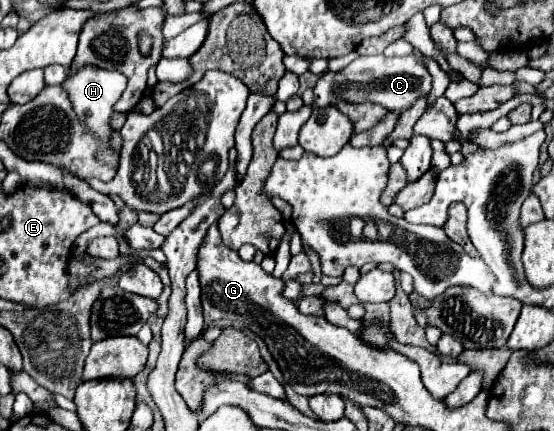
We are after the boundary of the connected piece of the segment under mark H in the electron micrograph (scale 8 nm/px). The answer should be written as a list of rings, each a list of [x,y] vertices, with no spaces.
[[[86,66],[76,74],[68,74],[68,78],[64,80],[64,90],[68,92],[72,106],[76,110],[76,114],[80,116],[80,120],[92,128],[94,134],[98,134],[102,140],[108,140],[112,128],[108,124],[110,116],[112,116],[112,106],[114,102],[122,96],[124,88],[126,88],[126,76],[120,72],[110,72],[110,70],[100,70],[96,66]]]

